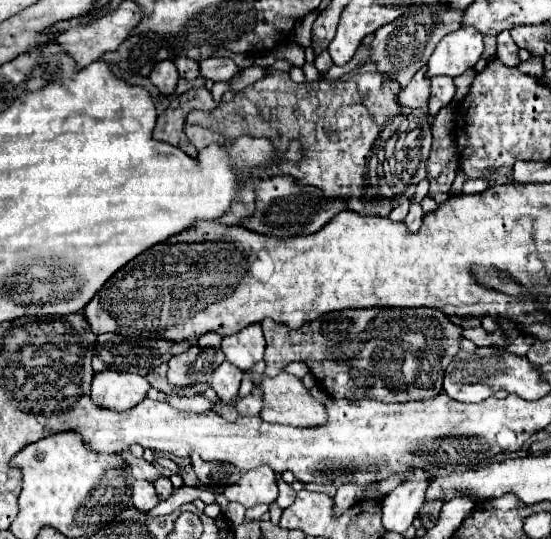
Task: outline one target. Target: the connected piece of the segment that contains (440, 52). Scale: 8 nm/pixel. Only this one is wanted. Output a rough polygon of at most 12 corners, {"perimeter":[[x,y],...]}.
{"perimeter":[[471,26],[447,34],[427,62],[427,76],[455,76],[483,54]]}

